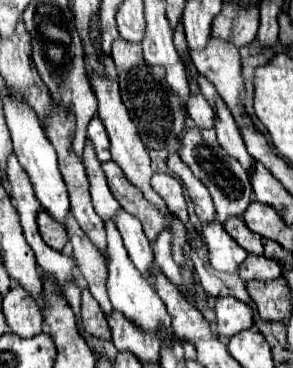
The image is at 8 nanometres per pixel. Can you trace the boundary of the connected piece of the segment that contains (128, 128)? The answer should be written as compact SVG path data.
M103 55L105 59L105 69L107 69L107 77L105 79L99 79L95 75L91 75L91 85L93 85L93 91L95 91L95 97L99 101L99 119L103 121L105 129L107 129L107 135L111 139L111 155L113 155L113 161L123 169L125 177L143 193L143 197L153 203L161 215L167 217L167 221L171 221L173 217L169 215L169 209L165 205L165 201L151 189L149 185L149 179L153 175L153 169L151 169L151 161L149 161L149 151L145 149L141 137L137 137L137 129L133 125L133 121L129 119L129 113L121 101L121 95L119 95L119 85L117 85L117 73L115 73L115 65L113 65L113 59Z

